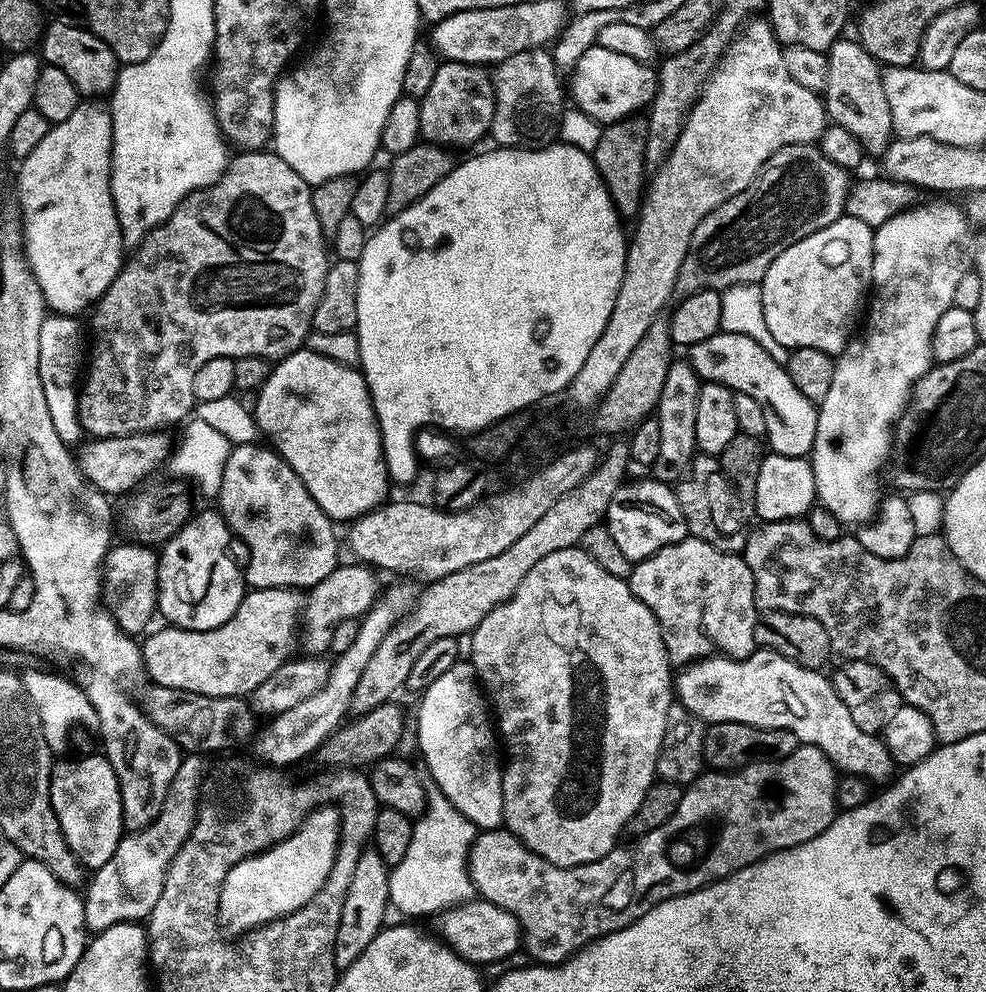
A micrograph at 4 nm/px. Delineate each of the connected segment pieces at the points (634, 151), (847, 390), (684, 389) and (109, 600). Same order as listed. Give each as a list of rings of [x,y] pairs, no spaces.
[[[640,118],[617,120],[607,125],[604,133],[596,140],[596,149],[590,155],[596,161],[596,169],[614,202],[617,212],[624,218],[635,218],[640,214],[640,206],[646,191],[646,130],[647,123]]]
[[[932,198],[932,201],[929,204],[923,204],[923,202],[917,203],[915,206],[908,208],[902,214],[898,214],[894,218],[890,218],[886,222],[882,222],[880,228],[875,229],[876,237],[874,238],[874,266],[872,267],[872,286],[870,289],[871,300],[866,308],[866,316],[868,312],[868,321],[863,324],[862,327],[853,335],[852,339],[848,341],[848,345],[844,347],[844,351],[839,353],[835,357],[836,365],[834,366],[834,379],[830,381],[830,391],[826,393],[826,398],[822,398],[818,402],[818,411],[816,414],[816,433],[814,434],[814,446],[810,453],[810,459],[812,461],[812,469],[814,470],[814,486],[816,487],[816,499],[818,501],[819,507],[830,510],[830,514],[834,514],[834,518],[838,518],[838,522],[841,526],[848,526],[848,524],[853,524],[853,526],[859,526],[862,524],[868,523],[876,514],[877,508],[880,507],[880,501],[882,499],[882,491],[880,492],[880,480],[876,475],[880,472],[880,467],[887,465],[890,460],[890,453],[894,448],[894,429],[896,427],[896,421],[900,419],[900,415],[904,413],[904,409],[908,406],[908,399],[912,396],[912,387],[922,379],[924,375],[934,367],[934,361],[932,359],[932,339],[934,338],[934,326],[938,326],[938,318],[942,318],[942,314],[946,314],[948,308],[953,307],[954,304],[954,290],[958,287],[958,282],[961,281],[962,276],[970,264],[970,236],[968,240],[968,231],[970,231],[970,225],[968,223],[965,213],[962,211],[961,205],[960,208],[956,204],[951,204],[951,199],[948,198]]]
[[[673,359],[672,365],[666,370],[666,382],[662,385],[662,394],[658,398],[654,413],[654,419],[658,422],[658,430],[662,430],[662,442],[658,446],[658,458],[650,468],[651,475],[655,479],[665,482],[679,481],[687,473],[694,457],[697,455],[694,426],[697,423],[698,394],[700,393],[701,383],[700,377],[697,376],[696,371],[692,369],[692,365],[688,363],[687,359]]]
[[[117,543],[115,546],[109,548],[102,569],[102,599],[104,607],[108,609],[108,613],[118,622],[120,629],[129,634],[137,634],[136,632],[142,631],[151,622],[152,615],[155,617],[158,612],[156,607],[156,583],[158,582],[160,557],[145,543],[131,543]]]

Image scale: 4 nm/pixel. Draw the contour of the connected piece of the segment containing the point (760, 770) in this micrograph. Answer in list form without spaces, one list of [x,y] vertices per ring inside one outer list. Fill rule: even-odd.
[[[800,744],[781,760],[757,760],[755,764],[745,764],[744,767],[729,772],[701,772],[697,780],[693,780],[681,791],[678,810],[674,810],[665,824],[658,826],[658,830],[650,830],[650,834],[639,837],[629,848],[613,848],[600,860],[580,864],[576,868],[563,868],[534,854],[515,834],[501,826],[489,828],[477,835],[468,855],[468,873],[472,885],[483,899],[514,914],[514,918],[520,923],[523,951],[535,963],[563,964],[585,944],[592,943],[599,936],[630,926],[635,920],[642,918],[642,914],[664,900],[703,888],[713,880],[722,880],[731,872],[742,870],[747,864],[758,862],[764,856],[793,848],[802,842],[810,842],[810,838],[818,838],[818,834],[822,834],[838,815],[837,779],[838,769],[832,765],[830,758],[826,758],[826,754],[822,754],[822,750],[812,744]],[[711,816],[720,816],[720,833],[717,834],[712,849],[709,852],[707,849],[695,866],[675,868],[670,855],[670,845],[674,838],[689,830],[696,830],[699,824],[706,823]]]

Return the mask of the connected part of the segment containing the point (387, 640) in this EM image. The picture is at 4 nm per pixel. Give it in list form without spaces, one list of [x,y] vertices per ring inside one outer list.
[[[616,438],[612,445],[597,459],[596,469],[593,470],[570,494],[562,494],[518,542],[510,542],[502,554],[494,554],[494,558],[486,558],[477,564],[466,566],[440,580],[431,581],[428,589],[421,591],[416,597],[415,607],[404,616],[382,639],[378,650],[371,655],[358,686],[353,690],[351,715],[353,717],[366,714],[374,710],[379,704],[389,703],[399,688],[403,689],[408,682],[408,675],[418,662],[422,650],[430,646],[430,642],[438,642],[438,638],[460,638],[470,634],[502,602],[506,602],[522,586],[522,578],[542,562],[554,550],[566,550],[579,545],[582,534],[590,530],[590,526],[601,523],[608,515],[610,498],[618,494],[621,484],[625,483],[629,475],[630,457],[628,454],[628,441]]]

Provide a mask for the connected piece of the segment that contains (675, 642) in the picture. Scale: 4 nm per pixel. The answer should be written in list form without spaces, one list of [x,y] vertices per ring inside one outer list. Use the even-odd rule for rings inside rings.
[[[689,534],[684,539],[658,550],[650,558],[635,561],[627,582],[632,587],[633,594],[654,614],[662,630],[666,654],[673,665],[687,666],[693,660],[703,660],[713,654],[730,656],[733,660],[745,660],[757,651],[758,609],[754,598],[754,578],[743,555],[723,552],[710,546],[710,542],[702,542]]]

